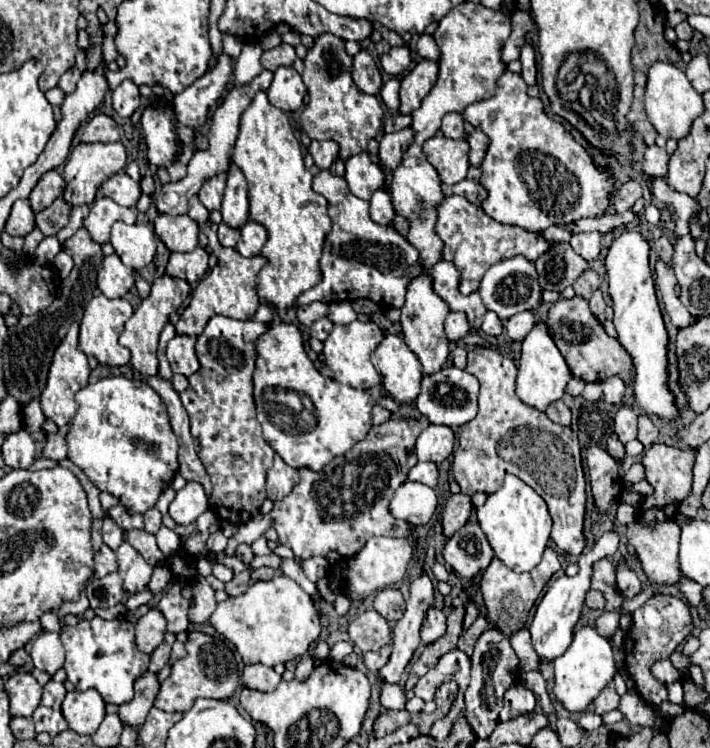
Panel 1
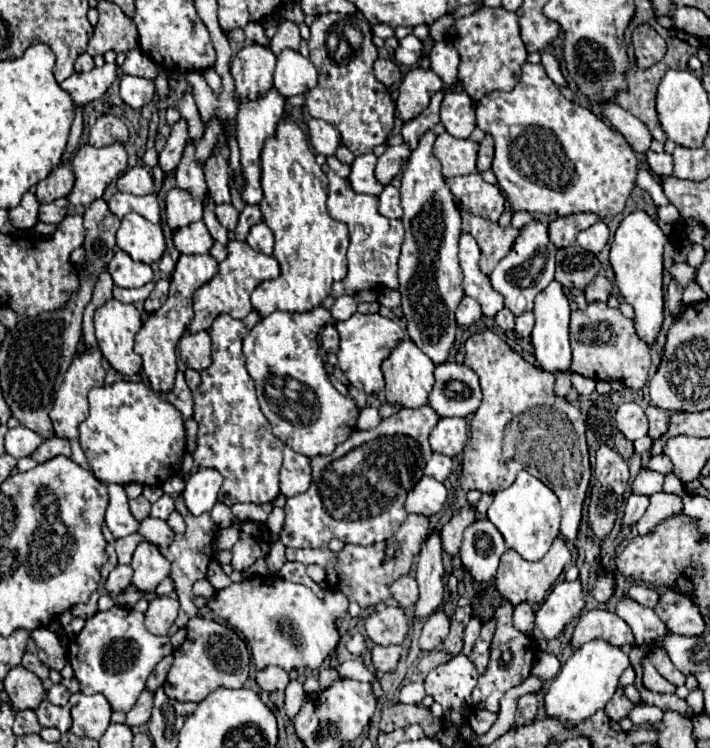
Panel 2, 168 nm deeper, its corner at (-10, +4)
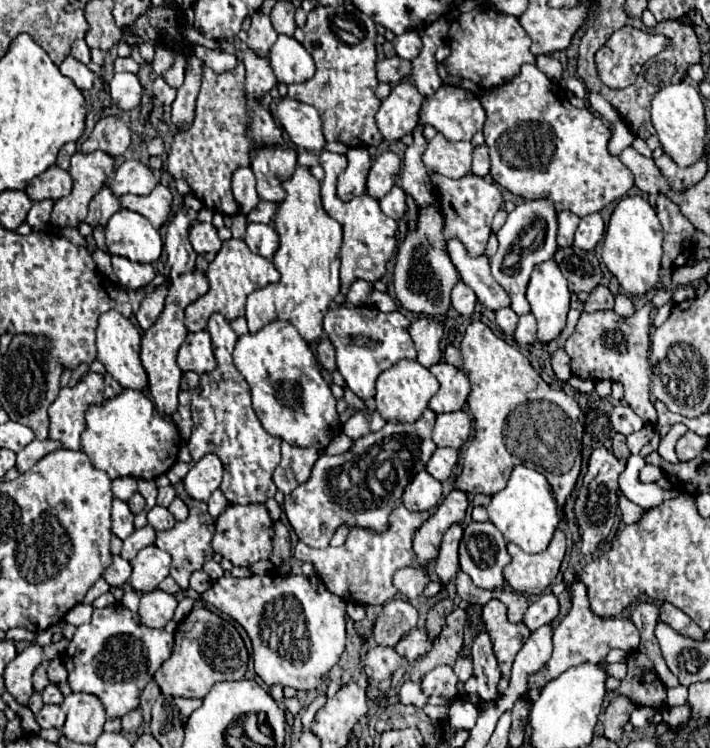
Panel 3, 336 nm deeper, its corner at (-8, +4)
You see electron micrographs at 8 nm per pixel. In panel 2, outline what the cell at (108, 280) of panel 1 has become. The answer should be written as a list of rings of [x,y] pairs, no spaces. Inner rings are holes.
[[[116,249],[114,259],[108,267],[114,285],[124,287],[124,289],[132,289],[132,287],[142,287],[148,281],[152,281],[152,269],[146,263],[138,263],[132,261],[132,257],[128,253],[124,253],[122,249]]]

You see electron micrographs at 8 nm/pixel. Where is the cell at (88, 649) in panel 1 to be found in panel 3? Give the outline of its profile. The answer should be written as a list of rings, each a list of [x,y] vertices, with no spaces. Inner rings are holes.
[[[110,605],[106,609],[94,609],[92,621],[76,629],[62,663],[68,671],[70,689],[74,693],[82,691],[96,695],[102,701],[108,719],[116,719],[138,707],[140,693],[170,657],[172,645],[174,637],[164,629],[142,625],[138,613],[132,613],[124,605]]]

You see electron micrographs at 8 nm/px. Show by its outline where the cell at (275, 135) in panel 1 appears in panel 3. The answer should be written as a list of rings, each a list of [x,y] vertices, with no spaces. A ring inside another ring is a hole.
[[[296,167],[294,175],[284,181],[286,199],[278,205],[274,229],[280,235],[280,249],[272,263],[280,271],[280,281],[250,293],[246,301],[246,321],[250,333],[280,319],[292,323],[306,343],[322,337],[322,317],[340,293],[340,247],[342,227],[326,215],[320,201],[320,181],[306,167]]]

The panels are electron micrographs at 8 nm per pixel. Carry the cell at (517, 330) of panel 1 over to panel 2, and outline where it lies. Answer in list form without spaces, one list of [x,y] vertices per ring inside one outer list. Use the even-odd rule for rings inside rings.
[[[532,311],[516,317],[516,333],[520,337],[528,337],[532,333],[532,327],[534,327],[534,313]]]

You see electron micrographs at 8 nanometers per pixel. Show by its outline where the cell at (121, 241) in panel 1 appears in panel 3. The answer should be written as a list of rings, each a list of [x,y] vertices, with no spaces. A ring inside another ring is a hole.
[[[122,207],[106,223],[106,249],[136,263],[154,263],[162,253],[162,239],[146,217]]]

